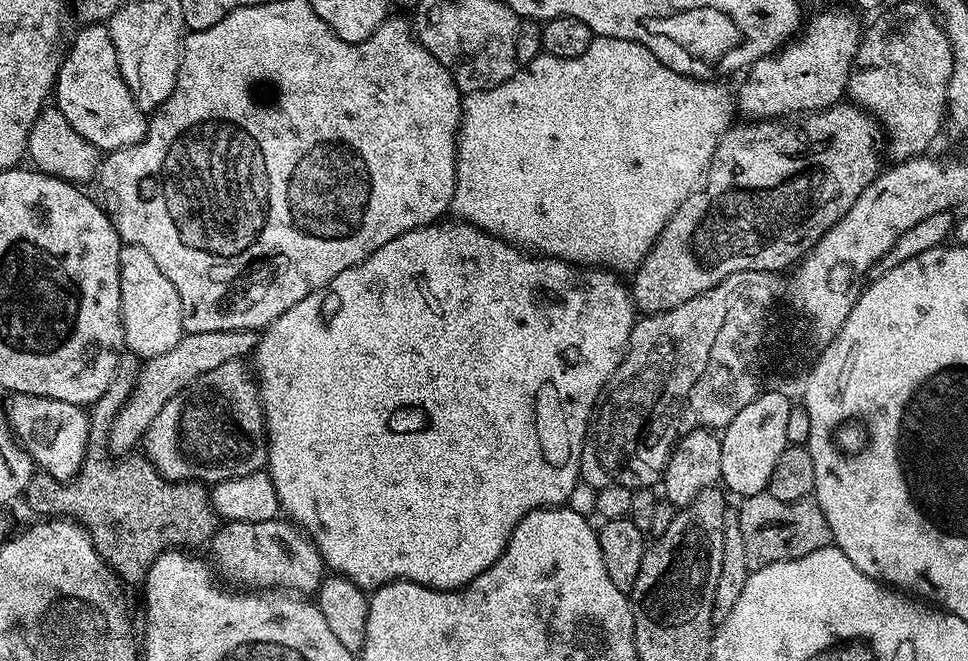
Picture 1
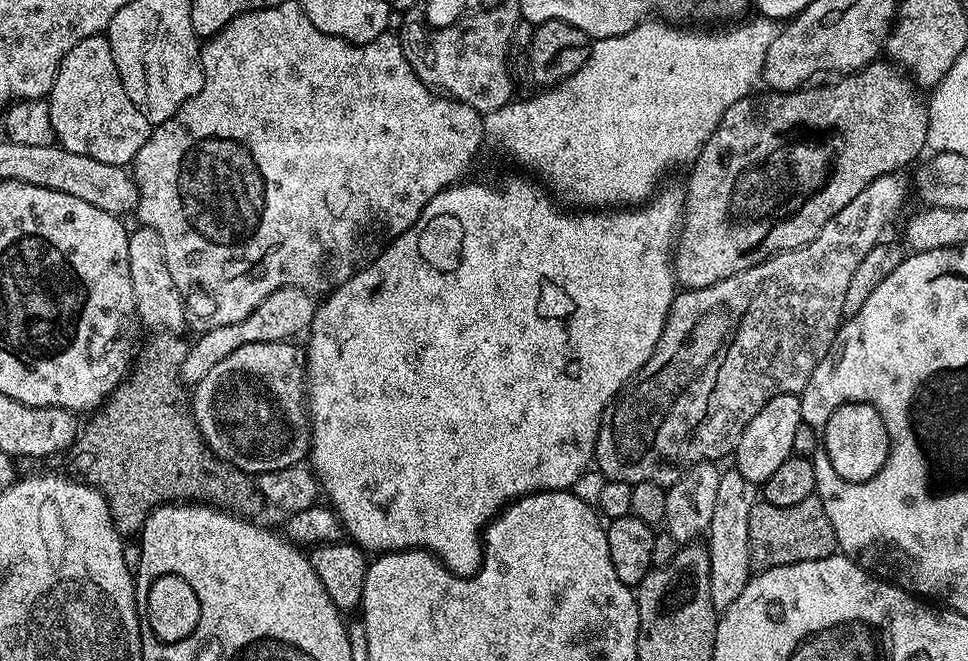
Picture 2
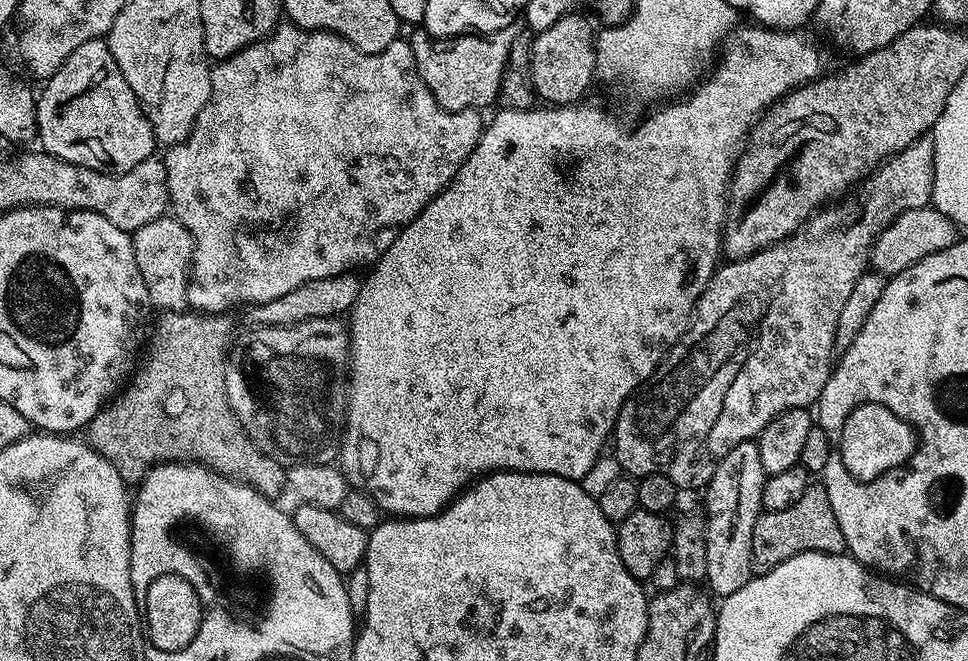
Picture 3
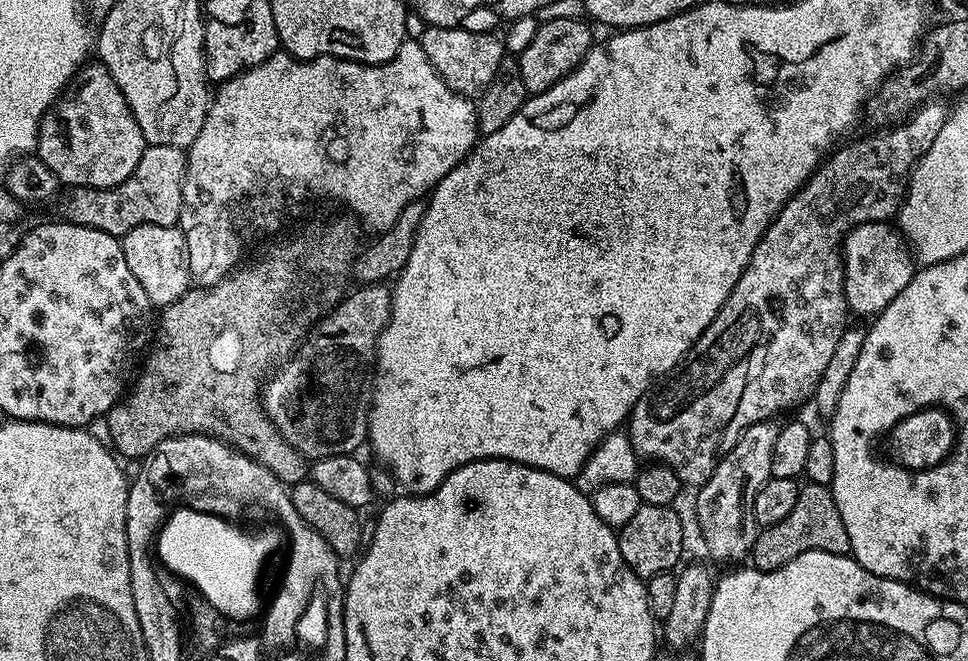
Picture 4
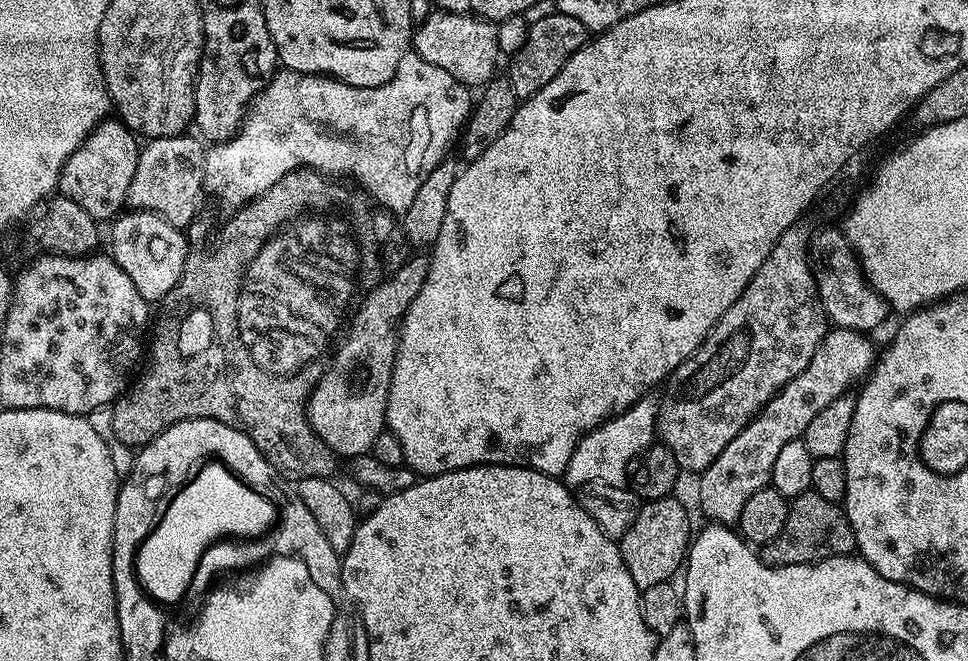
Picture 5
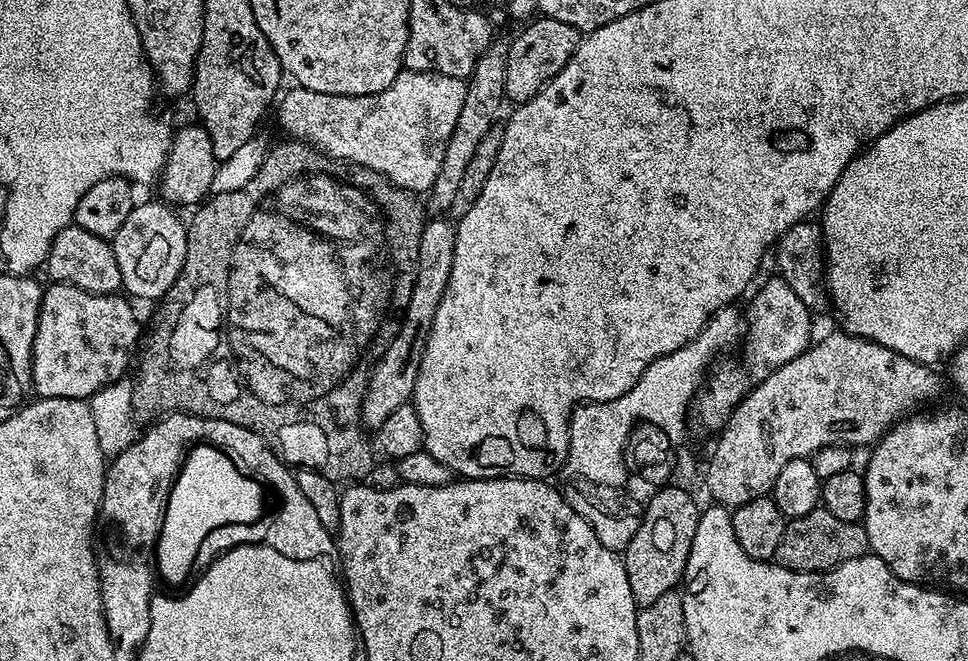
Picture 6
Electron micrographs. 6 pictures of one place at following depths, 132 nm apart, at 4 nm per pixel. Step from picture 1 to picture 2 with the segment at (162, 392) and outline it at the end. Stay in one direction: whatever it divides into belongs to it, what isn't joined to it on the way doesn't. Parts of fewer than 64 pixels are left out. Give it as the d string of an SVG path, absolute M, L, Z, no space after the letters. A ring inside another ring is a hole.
M285 286L274 290L261 304L250 314L246 314L244 320L230 322L230 326L218 326L209 332L199 333L197 344L193 343L186 354L186 362L182 362L180 367L180 378L185 385L195 386L222 358L234 354L238 346L250 346L250 342L282 342L283 340L291 341L292 336L307 333L312 326L312 319L318 307L318 300L311 292L305 288L293 288Z

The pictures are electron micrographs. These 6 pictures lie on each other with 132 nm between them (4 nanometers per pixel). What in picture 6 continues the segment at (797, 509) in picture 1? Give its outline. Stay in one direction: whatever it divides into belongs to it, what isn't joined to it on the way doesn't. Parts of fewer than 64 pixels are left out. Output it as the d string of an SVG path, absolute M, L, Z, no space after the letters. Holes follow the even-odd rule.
M822 506L810 514L793 516L785 523L782 542L778 542L775 563L795 572L829 572L850 558L869 555L868 539L863 523L842 522Z

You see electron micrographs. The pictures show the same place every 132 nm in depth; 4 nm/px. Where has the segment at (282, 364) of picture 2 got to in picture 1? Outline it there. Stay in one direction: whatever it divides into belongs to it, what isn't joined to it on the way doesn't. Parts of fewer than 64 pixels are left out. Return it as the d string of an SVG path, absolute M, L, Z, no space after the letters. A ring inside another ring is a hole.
M244 360L222 362L215 370L202 374L190 386L178 390L162 410L158 418L150 422L142 441L143 455L147 456L165 480L199 480L215 482L229 480L259 472L268 462L268 425L264 422L262 393L254 379L251 367Z

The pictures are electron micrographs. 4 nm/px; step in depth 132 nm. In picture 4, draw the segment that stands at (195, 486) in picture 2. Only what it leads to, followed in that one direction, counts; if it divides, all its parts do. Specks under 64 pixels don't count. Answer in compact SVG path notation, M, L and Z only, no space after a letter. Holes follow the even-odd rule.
M332 220L329 224L316 224L297 236L288 236L281 244L270 245L264 256L223 276L217 284L189 287L182 298L165 306L158 316L154 347L147 353L148 361L147 356L143 361L144 373L135 377L136 385L134 380L108 412L111 447L121 457L143 458L171 436L213 436L266 466L285 486L305 479L310 472L309 461L278 434L274 422L264 413L262 381L266 373L275 369L281 358L291 356L314 325L344 299L352 261L358 252L357 225L353 224L348 220Z

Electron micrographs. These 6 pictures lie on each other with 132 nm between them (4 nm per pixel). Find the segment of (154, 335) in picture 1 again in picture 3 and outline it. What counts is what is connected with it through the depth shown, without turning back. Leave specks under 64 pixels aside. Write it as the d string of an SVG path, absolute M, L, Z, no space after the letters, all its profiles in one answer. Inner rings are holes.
M165 214L154 222L146 222L137 232L131 233L134 258L146 282L148 303L153 309L161 308L161 313L182 312L188 308L190 287L190 265L194 260L194 241L182 226L182 222Z

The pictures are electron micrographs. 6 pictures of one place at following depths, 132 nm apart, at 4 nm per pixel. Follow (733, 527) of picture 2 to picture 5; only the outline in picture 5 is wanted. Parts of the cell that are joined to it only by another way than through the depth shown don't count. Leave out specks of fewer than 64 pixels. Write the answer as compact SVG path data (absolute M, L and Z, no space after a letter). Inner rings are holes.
M837 327L829 330L818 350L814 350L810 366L786 382L786 386L770 398L768 405L725 446L722 454L710 462L708 469L699 473L700 508L709 521L739 525L742 506L746 506L750 494L762 490L771 481L772 467L782 446L801 439L818 410L826 410L830 402L849 391L851 384L859 385L872 371L872 365L878 359L878 348L868 340L871 339L863 332Z

